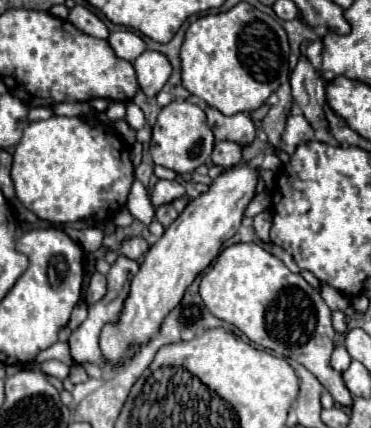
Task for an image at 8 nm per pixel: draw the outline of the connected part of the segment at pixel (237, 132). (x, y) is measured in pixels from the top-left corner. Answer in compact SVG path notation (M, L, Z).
M207 107L207 123L213 129L213 135L217 141L231 141L239 147L247 147L255 141L255 125L249 119L247 113L235 113L235 115L223 115L221 111Z

